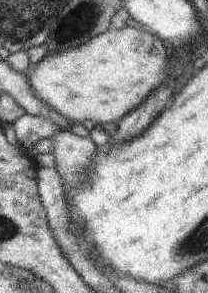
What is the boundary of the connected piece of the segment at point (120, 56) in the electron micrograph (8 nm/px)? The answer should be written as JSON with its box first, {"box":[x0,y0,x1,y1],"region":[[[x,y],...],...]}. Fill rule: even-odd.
{"box":[25,27,172,125],"region":[[[134,27],[125,29],[109,28],[105,33],[86,41],[86,43],[62,51],[46,55],[38,65],[25,71],[34,95],[50,105],[50,109],[56,109],[73,123],[82,123],[85,120],[94,121],[98,125],[120,121],[126,117],[132,109],[138,109],[138,105],[162,83],[170,79],[170,62],[172,56],[168,56],[167,48],[162,40],[152,33]]]}

